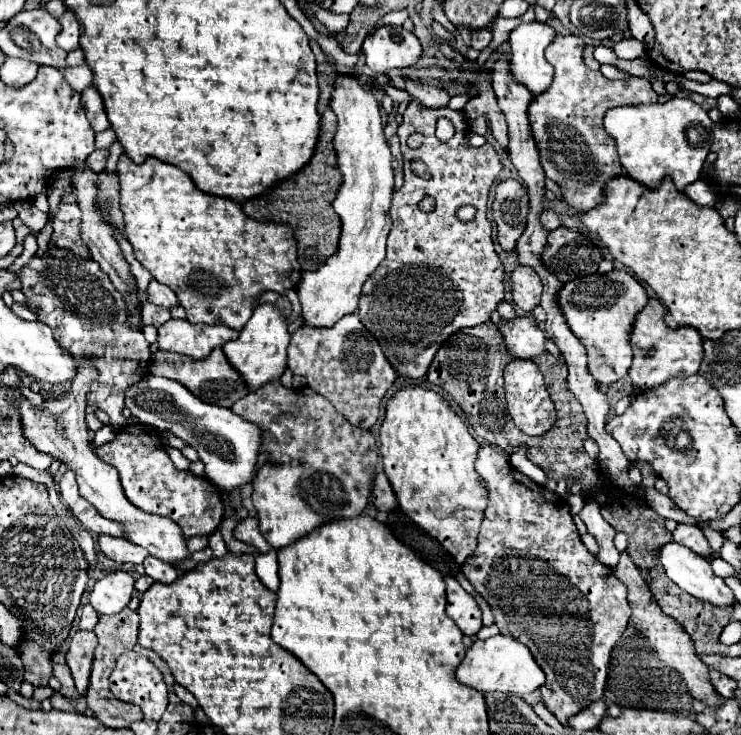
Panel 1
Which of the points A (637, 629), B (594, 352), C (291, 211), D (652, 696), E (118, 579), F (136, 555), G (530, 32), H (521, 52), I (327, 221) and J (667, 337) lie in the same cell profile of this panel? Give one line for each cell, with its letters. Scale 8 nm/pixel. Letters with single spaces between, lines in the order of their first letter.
A D
B
C I
E
F
G H
J

